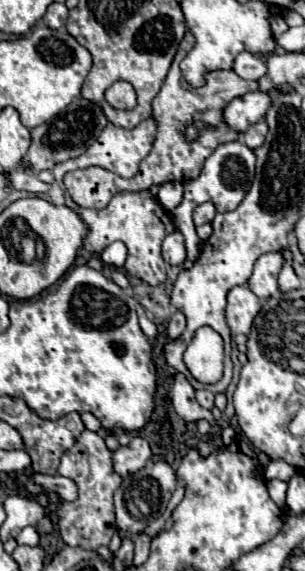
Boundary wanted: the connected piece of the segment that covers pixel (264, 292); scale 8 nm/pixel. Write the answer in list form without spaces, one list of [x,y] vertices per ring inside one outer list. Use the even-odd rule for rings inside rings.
[[[268,252],[262,254],[254,262],[254,272],[248,280],[248,288],[258,298],[268,298],[278,292],[278,274],[284,266],[284,256],[280,252]]]

